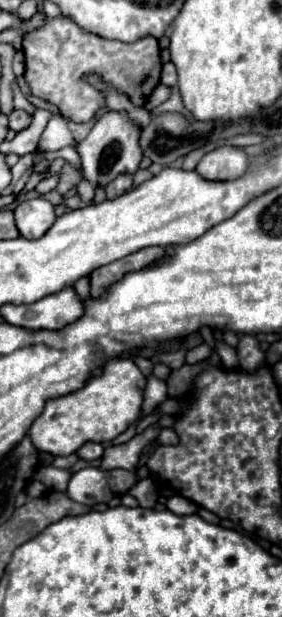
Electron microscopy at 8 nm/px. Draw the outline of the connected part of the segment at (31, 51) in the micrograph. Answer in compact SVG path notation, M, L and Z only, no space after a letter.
M47 18L43 28L27 34L23 40L23 54L29 92L55 104L61 110L63 118L73 122L87 122L101 106L105 106L103 94L93 86L85 84L81 80L83 74L95 72L103 76L111 86L127 94L135 106L143 106L147 102L149 94L159 84L161 74L159 44L155 38L147 36L133 44L107 40L97 34L85 32L73 20L67 18Z

